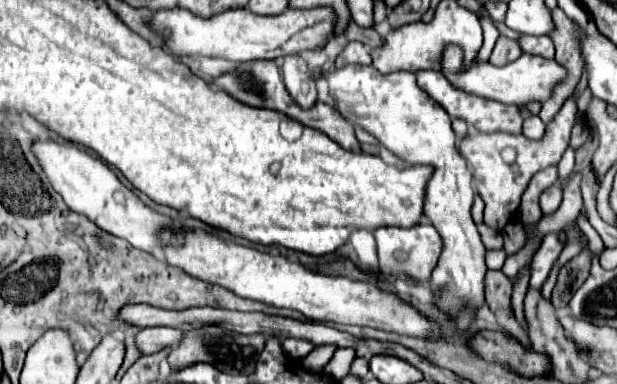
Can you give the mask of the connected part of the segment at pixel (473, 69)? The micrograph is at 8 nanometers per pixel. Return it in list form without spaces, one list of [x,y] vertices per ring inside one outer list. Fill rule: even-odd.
[[[448,46],[446,52],[444,52],[444,60],[442,60],[442,68],[444,68],[444,74],[446,78],[450,78],[450,82],[466,92],[472,92],[472,94],[478,94],[482,98],[490,98],[490,100],[498,100],[502,104],[516,104],[516,106],[522,106],[522,104],[528,104],[528,102],[546,102],[554,88],[558,86],[558,82],[566,80],[568,76],[568,70],[558,64],[556,60],[544,60],[540,56],[530,56],[530,54],[522,54],[518,60],[506,64],[506,66],[492,66],[490,62],[484,62],[484,64],[470,64],[466,68],[466,72],[458,72],[462,66],[462,52],[456,50],[454,46]]]

